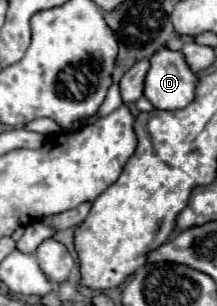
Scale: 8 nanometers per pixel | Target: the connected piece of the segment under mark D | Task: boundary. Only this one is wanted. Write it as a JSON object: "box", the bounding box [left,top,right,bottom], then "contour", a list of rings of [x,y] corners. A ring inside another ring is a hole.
{"box":[144,47,198,109],"contour":[[[162,47],[150,61],[152,67],[144,81],[144,95],[156,109],[184,109],[194,99],[198,83],[198,77],[188,69],[184,55]]]}

